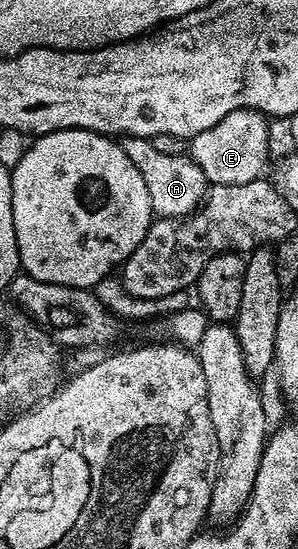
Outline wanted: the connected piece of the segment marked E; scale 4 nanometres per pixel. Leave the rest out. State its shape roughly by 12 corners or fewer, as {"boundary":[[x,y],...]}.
{"boundary":[[240,108],[194,136],[210,185],[262,179],[269,120]]}

